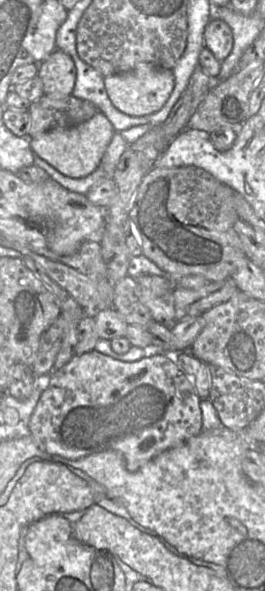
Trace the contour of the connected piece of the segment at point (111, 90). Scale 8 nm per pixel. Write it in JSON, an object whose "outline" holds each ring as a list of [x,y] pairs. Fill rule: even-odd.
{"outline":[[[143,63],[132,71],[104,77],[104,84],[115,108],[129,116],[142,117],[153,114],[164,106],[173,91],[175,77],[172,69]]]}

